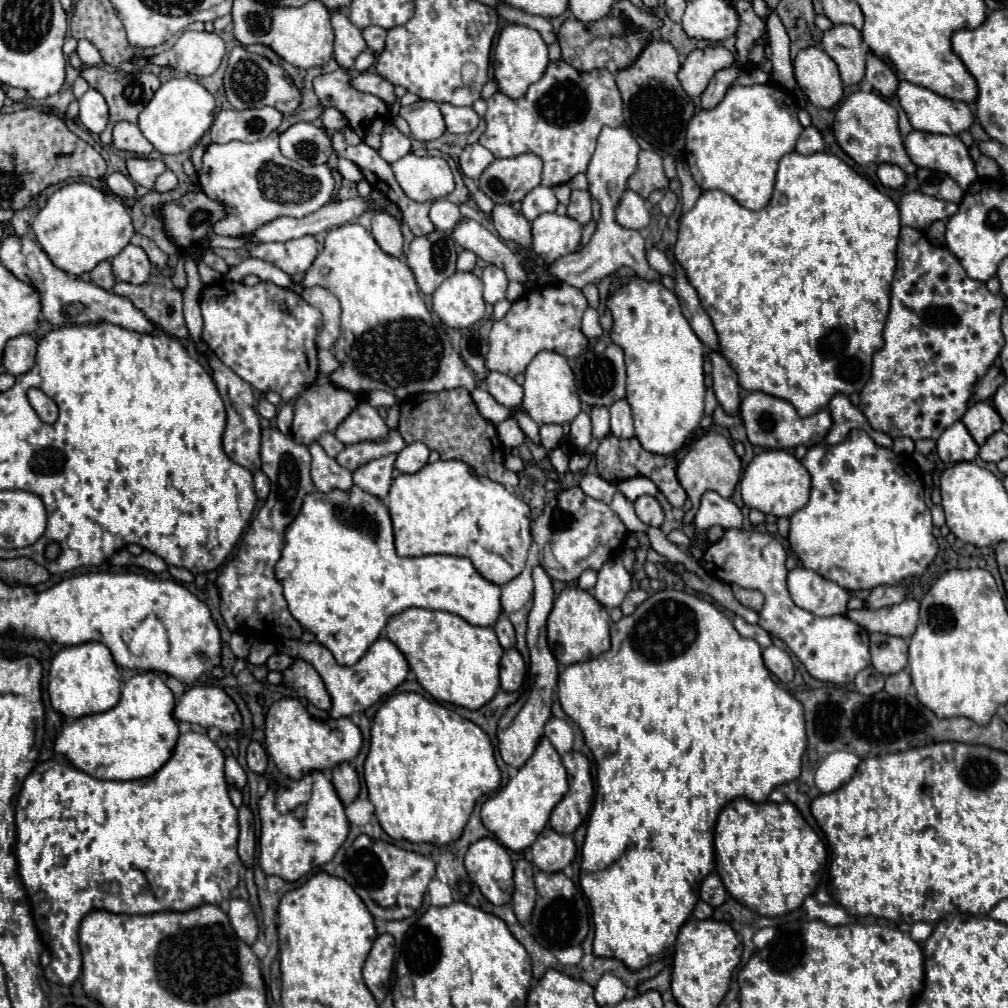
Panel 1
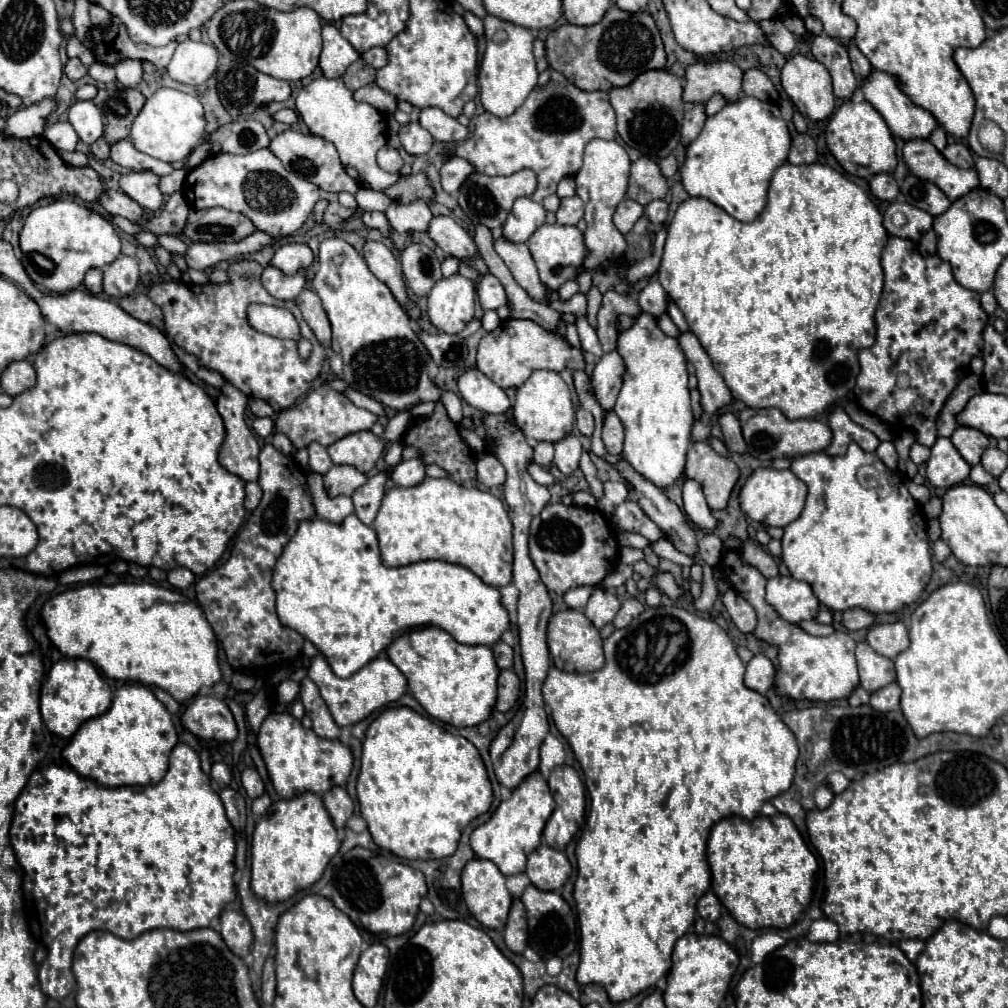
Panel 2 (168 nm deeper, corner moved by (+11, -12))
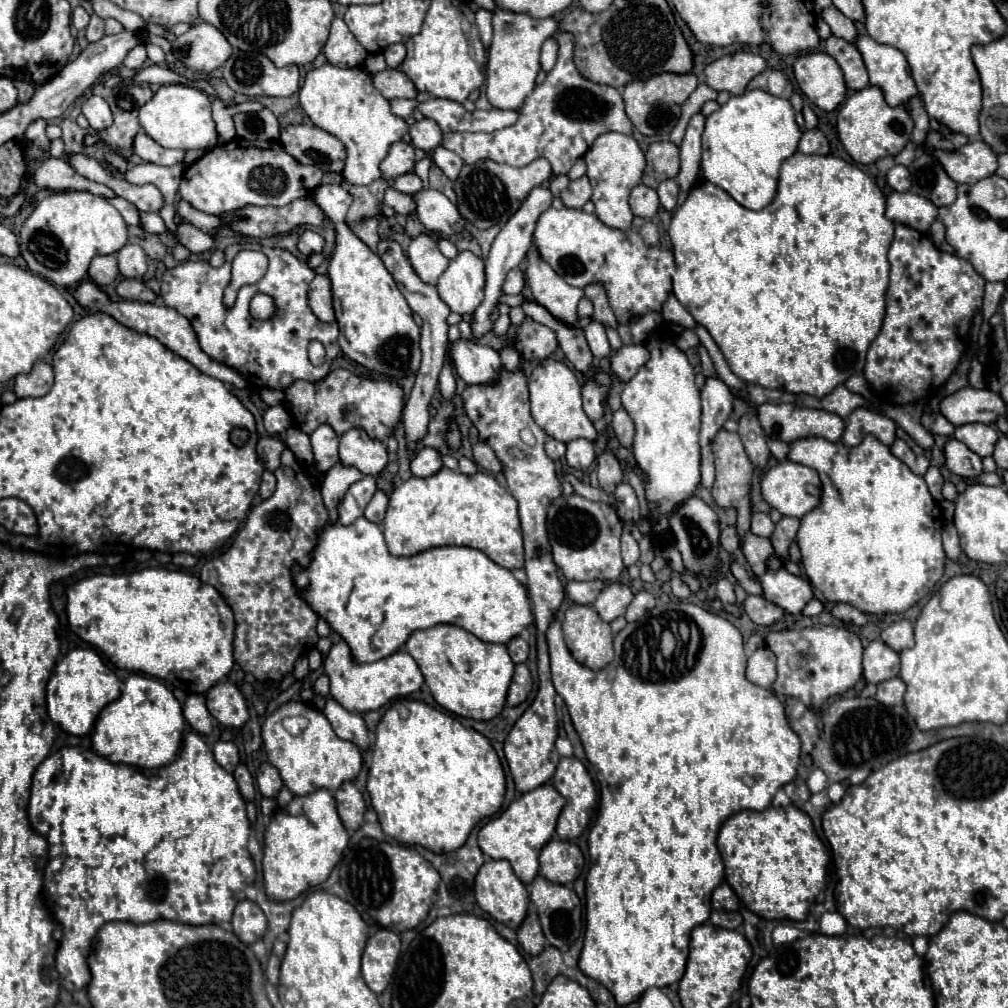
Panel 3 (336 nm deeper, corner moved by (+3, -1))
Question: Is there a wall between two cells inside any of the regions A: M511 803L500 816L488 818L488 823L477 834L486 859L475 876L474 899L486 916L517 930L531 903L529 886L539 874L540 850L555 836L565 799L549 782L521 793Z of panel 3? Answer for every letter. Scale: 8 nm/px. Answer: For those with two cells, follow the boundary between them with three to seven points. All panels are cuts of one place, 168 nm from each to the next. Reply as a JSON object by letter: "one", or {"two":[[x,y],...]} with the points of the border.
{"A":{"two":[[486,858],[505,859],[513,872],[528,886]]}}

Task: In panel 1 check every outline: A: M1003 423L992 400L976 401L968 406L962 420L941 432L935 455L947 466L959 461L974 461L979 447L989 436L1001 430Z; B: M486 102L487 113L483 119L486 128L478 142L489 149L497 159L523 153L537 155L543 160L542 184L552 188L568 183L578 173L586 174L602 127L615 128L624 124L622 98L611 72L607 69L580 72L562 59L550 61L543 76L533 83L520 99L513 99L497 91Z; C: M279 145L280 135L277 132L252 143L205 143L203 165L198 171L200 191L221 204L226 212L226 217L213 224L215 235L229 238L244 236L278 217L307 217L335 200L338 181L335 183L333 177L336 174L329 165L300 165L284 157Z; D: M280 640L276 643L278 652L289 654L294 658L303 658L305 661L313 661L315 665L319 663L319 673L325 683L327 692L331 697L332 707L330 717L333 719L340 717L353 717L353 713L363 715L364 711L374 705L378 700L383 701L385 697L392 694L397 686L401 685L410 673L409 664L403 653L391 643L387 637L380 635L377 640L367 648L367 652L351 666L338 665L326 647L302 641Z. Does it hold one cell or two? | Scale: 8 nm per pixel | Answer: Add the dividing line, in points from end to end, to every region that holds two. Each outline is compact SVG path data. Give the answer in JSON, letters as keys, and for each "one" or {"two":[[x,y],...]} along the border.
{"A":{"two":[[962,420],[972,438],[980,445]]},"B":"one","C":"one","D":"one"}

